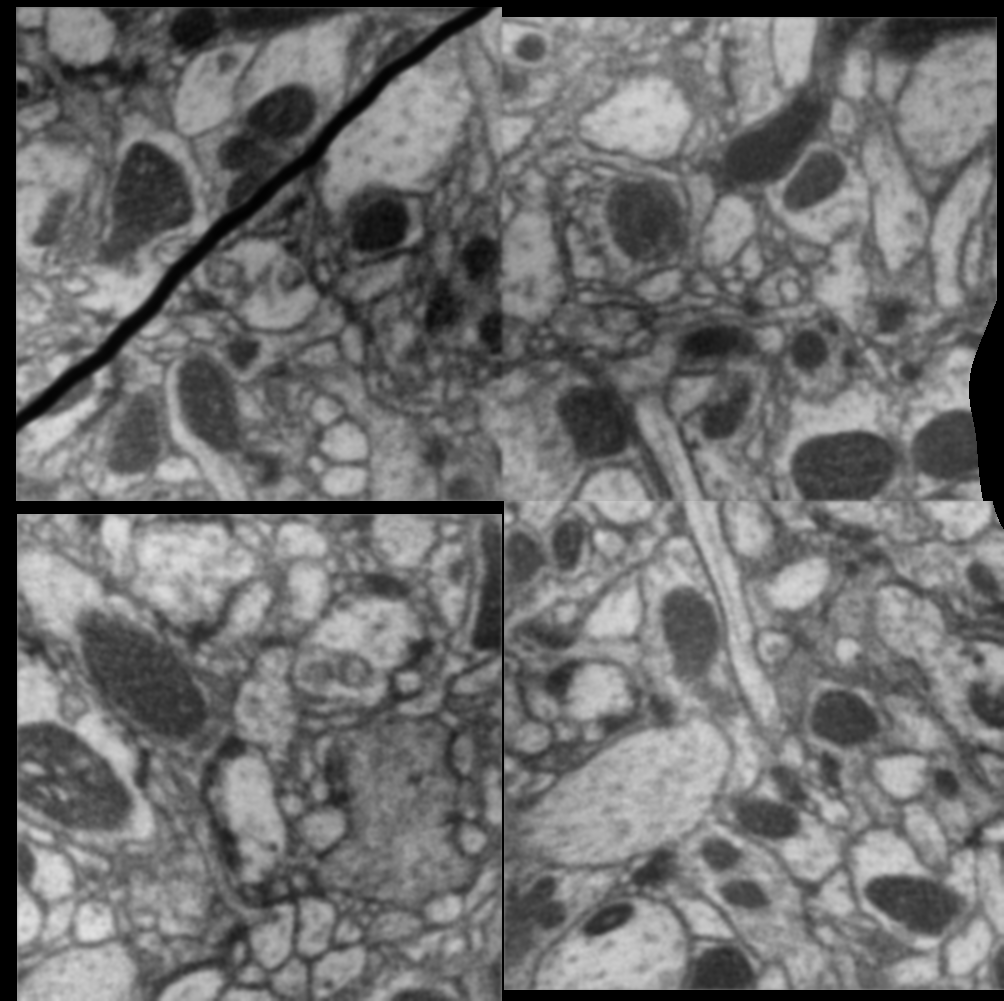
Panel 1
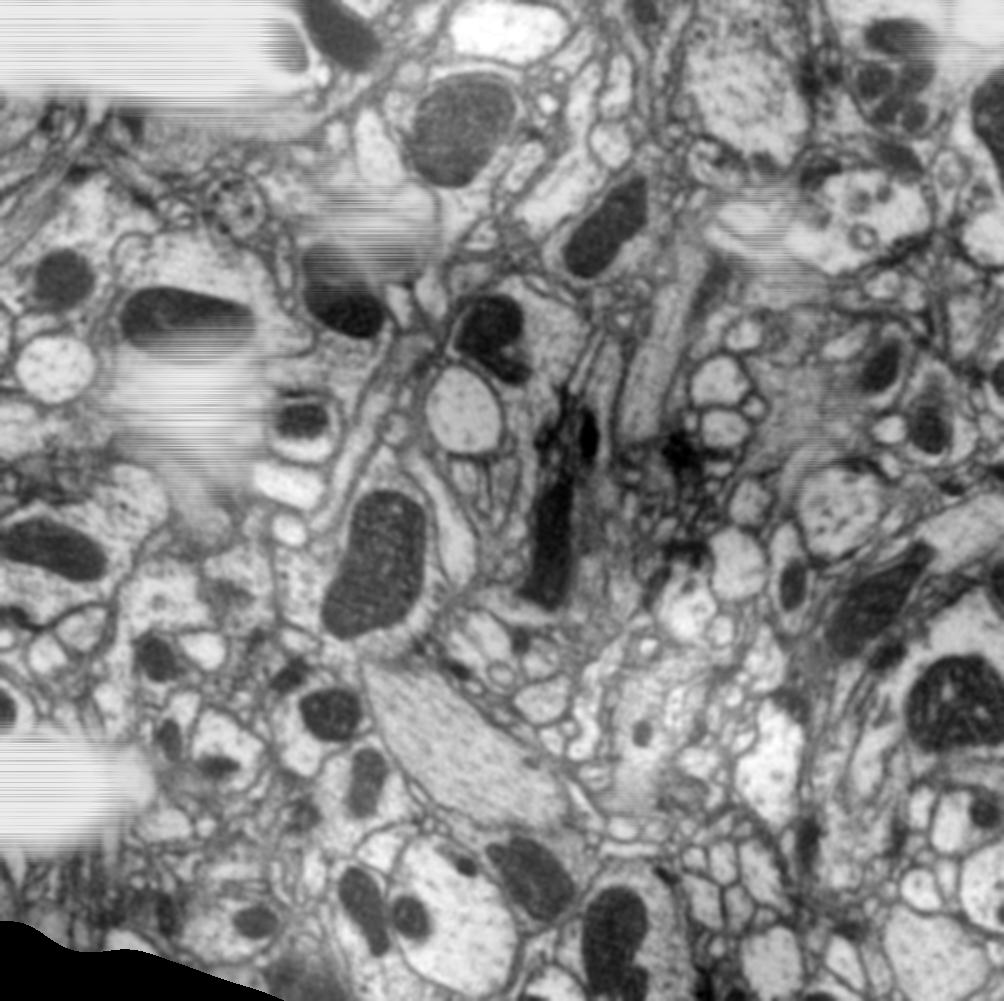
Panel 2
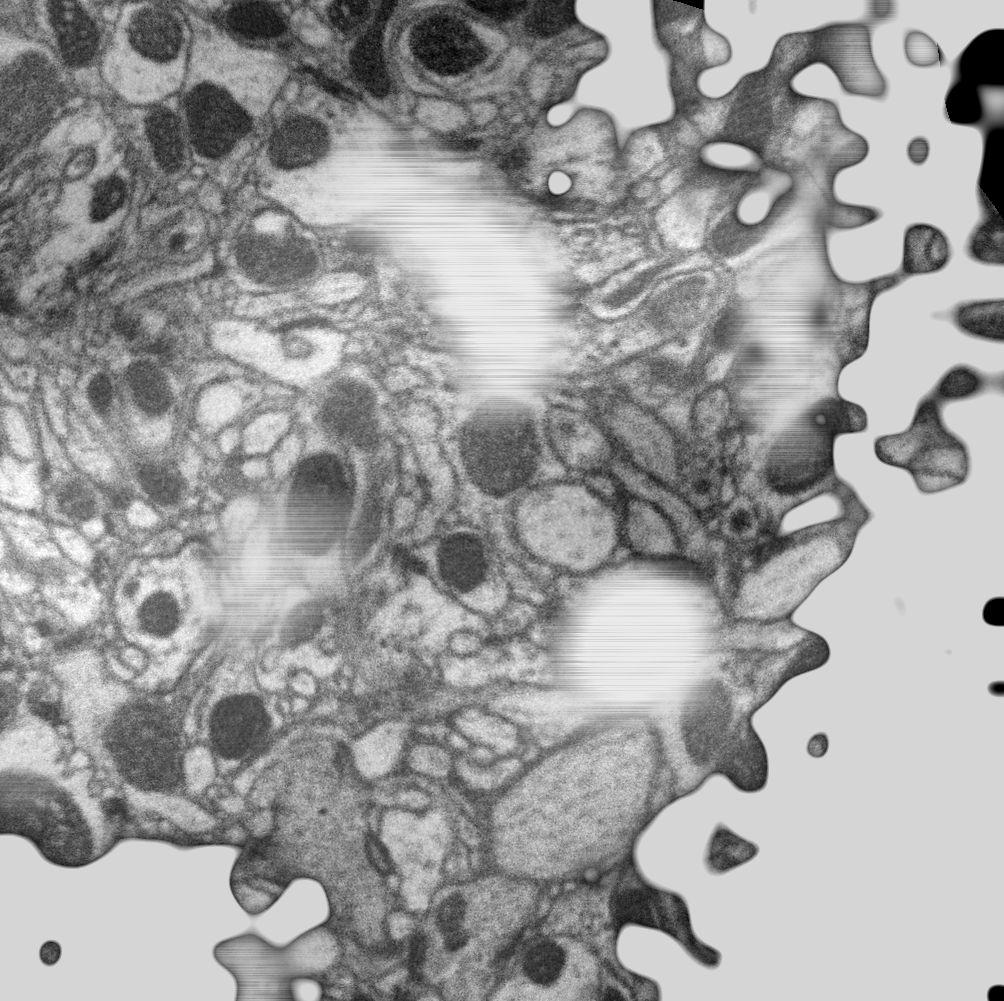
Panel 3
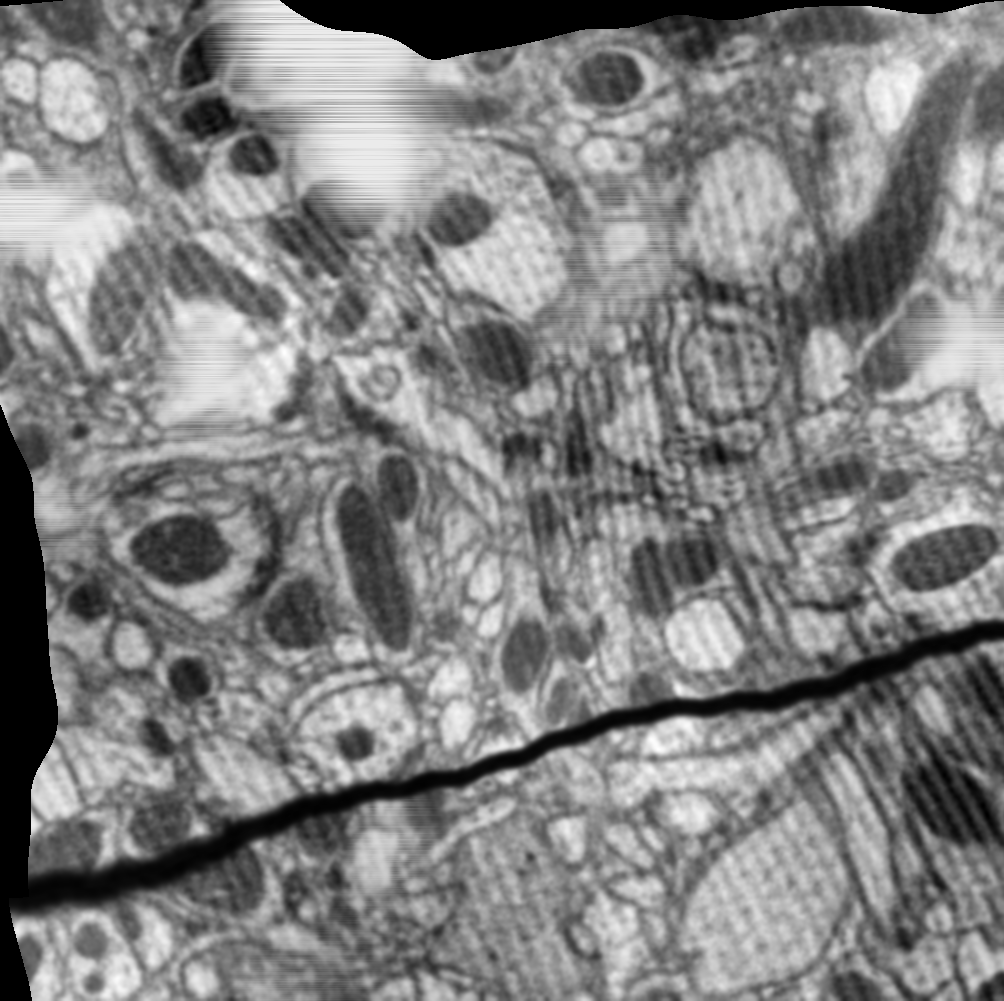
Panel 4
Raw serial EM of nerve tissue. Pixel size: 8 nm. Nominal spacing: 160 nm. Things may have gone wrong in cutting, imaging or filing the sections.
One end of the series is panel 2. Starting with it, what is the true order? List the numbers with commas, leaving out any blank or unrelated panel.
2, 1, 4, 3

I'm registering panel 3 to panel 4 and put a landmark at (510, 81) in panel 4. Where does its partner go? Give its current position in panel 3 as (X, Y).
(360, 34)

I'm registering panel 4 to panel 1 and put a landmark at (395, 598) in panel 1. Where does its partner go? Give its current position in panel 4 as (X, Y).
(513, 737)

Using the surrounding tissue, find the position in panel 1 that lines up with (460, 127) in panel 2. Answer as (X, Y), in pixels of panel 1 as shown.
(648, 215)

